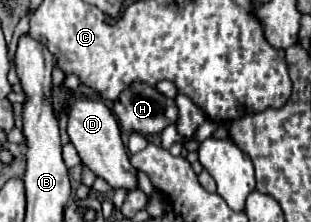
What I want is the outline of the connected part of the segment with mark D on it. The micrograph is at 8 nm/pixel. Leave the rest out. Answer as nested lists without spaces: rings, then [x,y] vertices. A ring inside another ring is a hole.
[[[74,98],[70,102],[70,114],[68,114],[68,136],[78,150],[82,164],[88,166],[96,176],[104,178],[114,190],[124,188],[130,192],[138,188],[138,180],[136,180],[138,170],[130,164],[128,152],[120,138],[120,126],[104,102]]]

